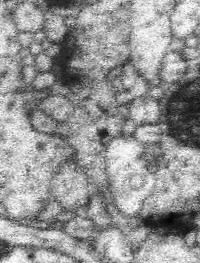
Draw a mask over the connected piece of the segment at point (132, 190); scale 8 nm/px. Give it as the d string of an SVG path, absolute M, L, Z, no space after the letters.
M120 136L107 145L106 170L108 185L114 197L117 210L126 217L137 218L136 214L142 209L142 204L156 187L156 176L151 165L141 156L145 147L132 136Z

